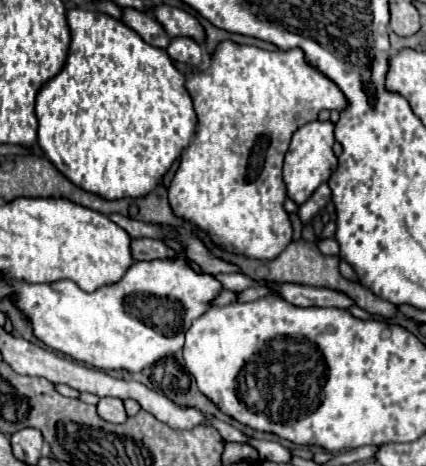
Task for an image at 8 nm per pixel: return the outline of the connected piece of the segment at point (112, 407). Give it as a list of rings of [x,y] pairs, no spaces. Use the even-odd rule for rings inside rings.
[[[103,397],[97,403],[97,413],[101,419],[109,421],[109,423],[125,423],[127,415],[123,409],[123,401],[115,399],[115,397]]]

